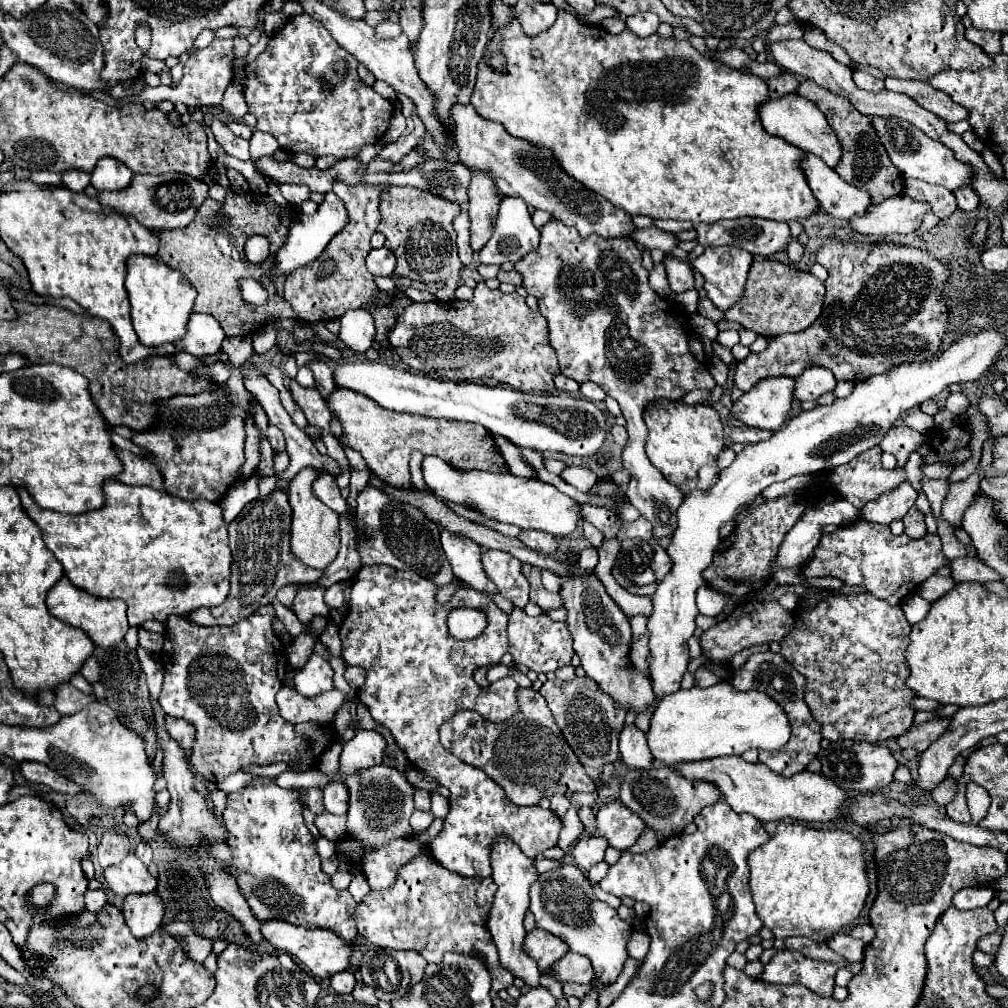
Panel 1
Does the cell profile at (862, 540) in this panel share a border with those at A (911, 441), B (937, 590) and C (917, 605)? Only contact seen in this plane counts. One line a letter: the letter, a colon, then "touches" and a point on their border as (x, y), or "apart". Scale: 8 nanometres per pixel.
A: apart
B: touches (924, 580)
C: touches (907, 594)

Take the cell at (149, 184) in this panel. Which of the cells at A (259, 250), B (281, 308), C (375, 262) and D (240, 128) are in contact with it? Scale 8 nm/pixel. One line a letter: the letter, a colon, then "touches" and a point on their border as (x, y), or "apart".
A: apart
B: touches (188, 223)
C: apart
D: apart

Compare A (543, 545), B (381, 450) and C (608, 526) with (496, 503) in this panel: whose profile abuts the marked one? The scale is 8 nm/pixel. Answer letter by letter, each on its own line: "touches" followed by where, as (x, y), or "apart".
A: touches (539, 529)
B: touches (464, 468)
C: touches (579, 510)

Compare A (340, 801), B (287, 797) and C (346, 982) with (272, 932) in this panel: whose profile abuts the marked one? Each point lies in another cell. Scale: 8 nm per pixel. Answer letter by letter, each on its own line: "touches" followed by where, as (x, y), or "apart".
A: apart
B: touches (310, 928)
C: touches (337, 972)

